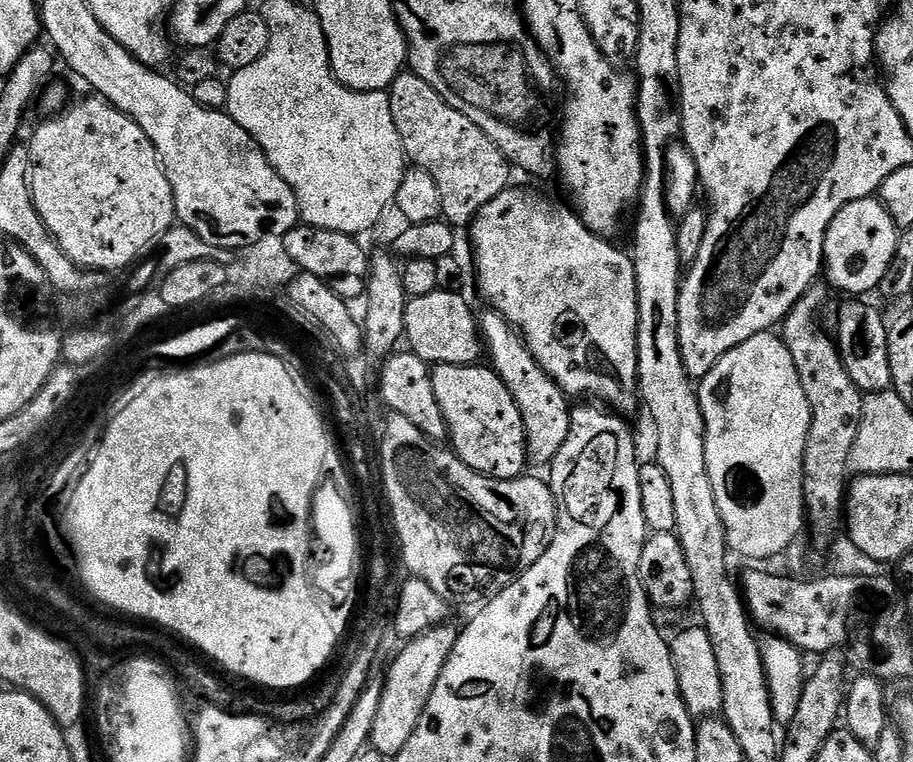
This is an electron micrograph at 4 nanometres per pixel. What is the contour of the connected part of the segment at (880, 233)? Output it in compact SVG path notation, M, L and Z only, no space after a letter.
M879 199L850 202L824 232L822 268L826 276L828 272L827 283L833 289L836 287L848 292L844 294L874 291L879 284L885 283L896 253L897 239L897 226Z

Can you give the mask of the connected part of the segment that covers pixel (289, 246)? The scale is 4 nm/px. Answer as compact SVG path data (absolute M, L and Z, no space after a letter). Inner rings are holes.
M305 224L296 225L282 238L284 252L295 262L297 269L328 281L331 289L346 302L353 302L358 297L361 299L367 289L370 258L358 243L353 236Z

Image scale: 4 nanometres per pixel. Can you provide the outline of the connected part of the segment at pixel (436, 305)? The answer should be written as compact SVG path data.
M435 290L424 297L411 297L404 305L404 340L407 347L429 366L476 364L482 356L478 320L459 291Z

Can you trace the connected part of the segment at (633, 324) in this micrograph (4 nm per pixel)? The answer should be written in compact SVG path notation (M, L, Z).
M509 186L494 197L490 202L481 205L470 224L472 230L472 252L476 255L476 284L480 287L480 296L485 300L487 307L507 320L524 340L525 347L536 360L538 366L554 383L569 397L597 396L605 405L613 409L622 410L634 396L627 392L618 381L607 372L635 373L636 370L636 331L638 330L638 298L636 297L636 279L631 255L627 251L619 252L605 237L598 236L587 228L580 217L567 203L559 204L540 192L531 192L528 188Z

